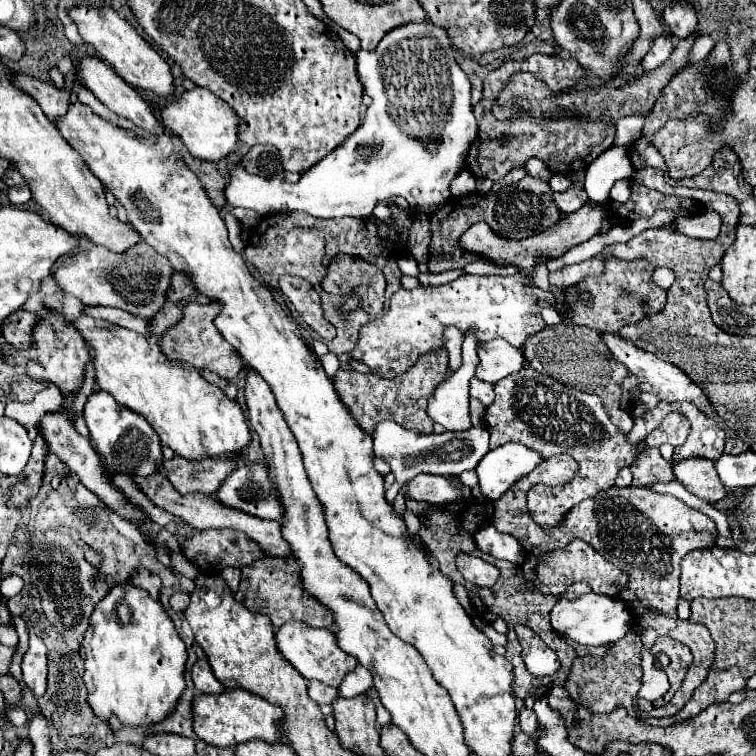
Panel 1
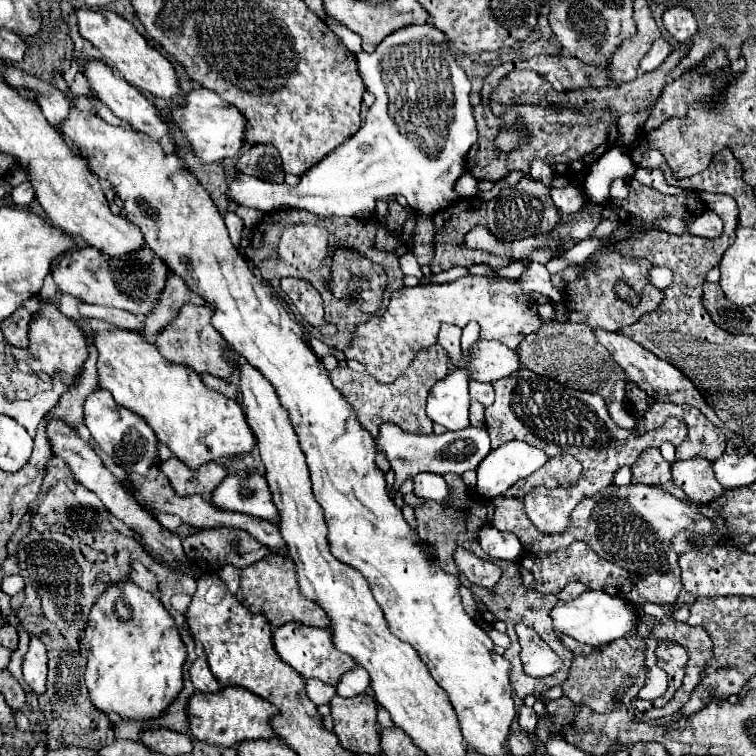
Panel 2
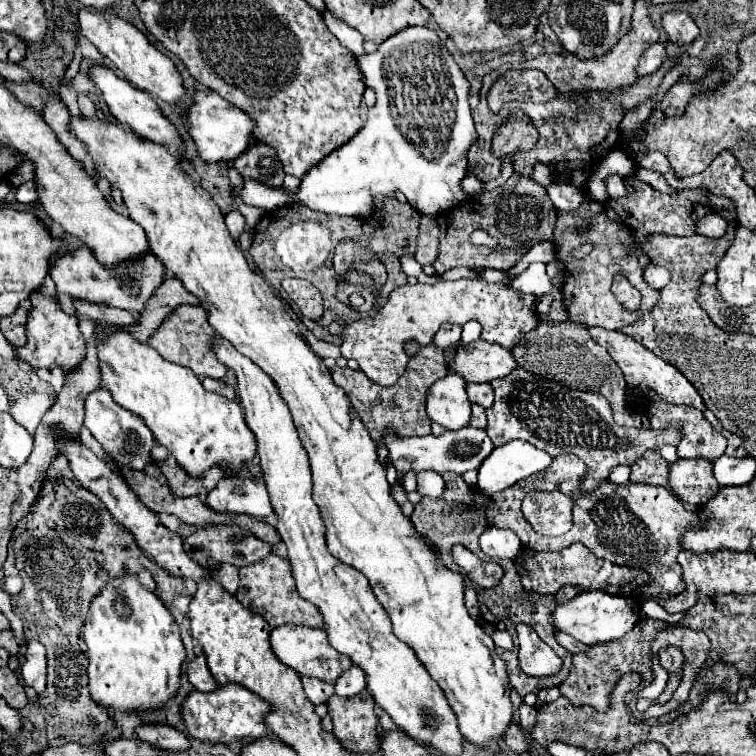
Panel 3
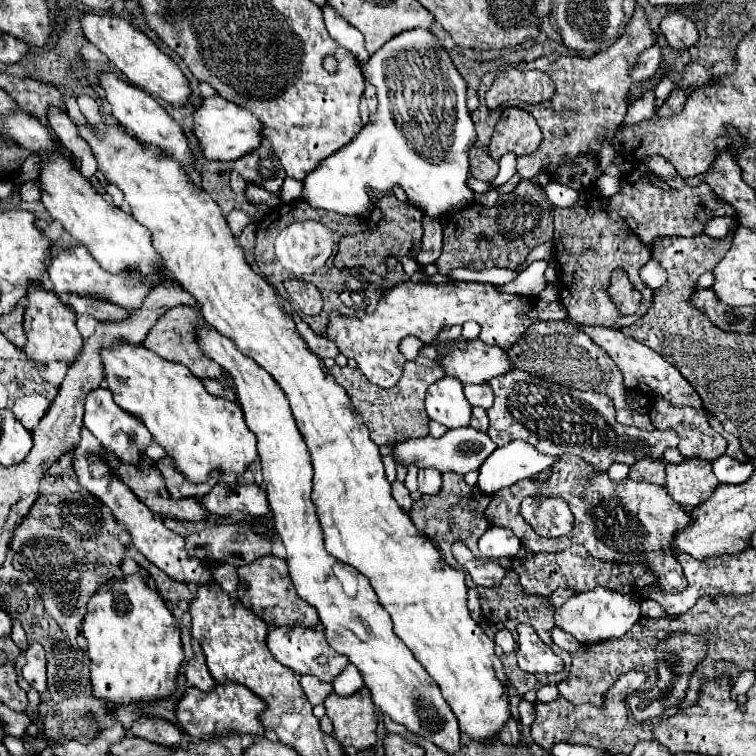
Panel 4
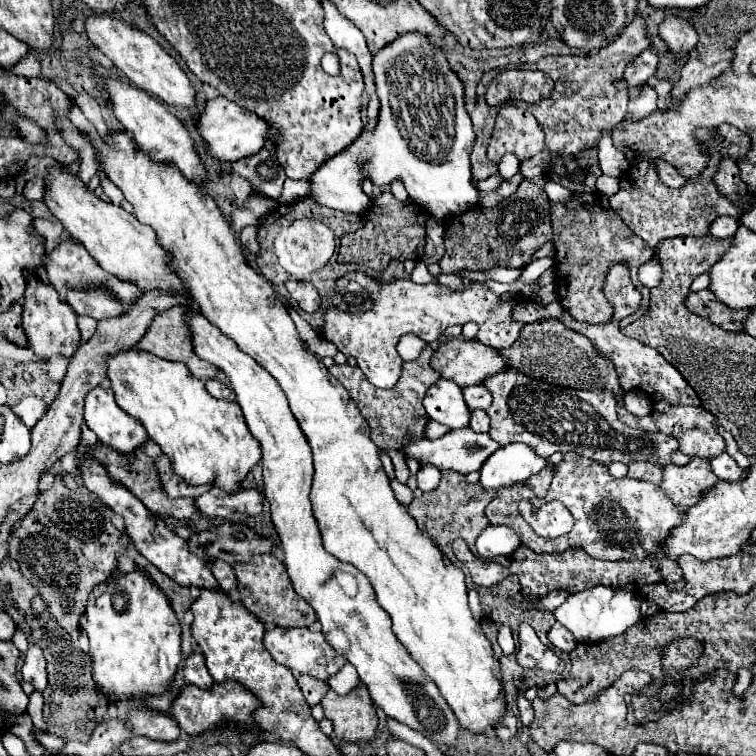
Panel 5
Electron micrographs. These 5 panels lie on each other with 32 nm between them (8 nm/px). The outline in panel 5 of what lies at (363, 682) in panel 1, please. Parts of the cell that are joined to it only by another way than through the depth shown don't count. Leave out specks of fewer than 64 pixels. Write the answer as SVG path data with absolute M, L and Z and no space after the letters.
M346 664L336 676L332 676L332 680L328 680L328 684L336 694L348 694L360 684L360 676L352 664Z

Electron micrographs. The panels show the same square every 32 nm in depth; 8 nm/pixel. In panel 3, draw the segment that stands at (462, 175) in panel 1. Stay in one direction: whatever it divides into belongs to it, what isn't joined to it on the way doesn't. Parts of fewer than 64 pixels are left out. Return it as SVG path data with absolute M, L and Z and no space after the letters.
M466 176L464 180L462 180L462 190L468 194L468 196L476 196L478 192L482 192L482 186L480 186L480 180L476 180L474 176Z

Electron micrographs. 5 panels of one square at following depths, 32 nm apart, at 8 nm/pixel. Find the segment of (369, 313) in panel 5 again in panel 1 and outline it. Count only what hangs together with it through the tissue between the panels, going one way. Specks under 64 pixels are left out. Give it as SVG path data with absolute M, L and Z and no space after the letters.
M524 274L514 276L460 276L444 286L418 286L414 290L400 288L390 300L386 316L376 318L360 328L360 344L356 352L350 352L356 360L370 366L382 378L394 378L412 368L418 356L444 348L442 332L446 326L456 326L462 332L474 330L476 342L484 344L494 338L504 338L512 346L522 346L528 336L544 330L542 308L554 308L564 322L572 322L574 306L578 302L592 304L592 296L576 286L564 288L564 312L558 308L554 292L528 286L530 280Z

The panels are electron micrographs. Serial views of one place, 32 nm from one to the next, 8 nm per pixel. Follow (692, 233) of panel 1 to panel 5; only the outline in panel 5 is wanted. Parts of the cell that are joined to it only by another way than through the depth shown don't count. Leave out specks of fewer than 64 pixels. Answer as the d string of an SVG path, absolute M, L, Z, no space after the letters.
M720 216L710 224L708 234L716 236L716 238L730 238L736 232L736 220L730 216Z

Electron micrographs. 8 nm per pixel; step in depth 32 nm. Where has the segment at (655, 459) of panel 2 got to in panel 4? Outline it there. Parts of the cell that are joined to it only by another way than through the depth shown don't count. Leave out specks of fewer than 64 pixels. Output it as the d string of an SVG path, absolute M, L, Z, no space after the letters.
M644 456L642 460L638 460L630 468L628 478L636 480L636 482L650 482L650 484L664 486L664 482L666 482L666 462L652 458L652 456Z

